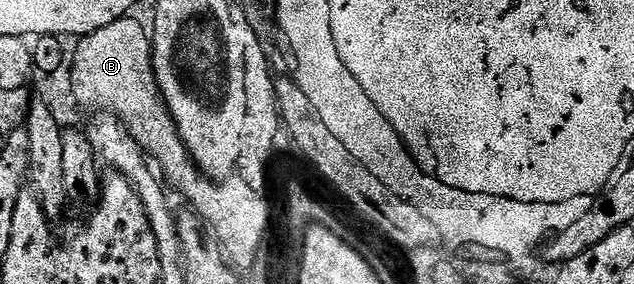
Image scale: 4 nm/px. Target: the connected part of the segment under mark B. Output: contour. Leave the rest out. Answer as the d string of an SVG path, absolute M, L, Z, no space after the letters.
M133 17L120 18L78 41L80 44L69 66L77 103L82 109L101 108L118 117L145 154L150 159L156 158L155 166L164 185L174 186L194 206L190 207L221 243L228 261L237 268L250 268L257 261L256 254L266 245L269 202L244 176L230 176L224 180L209 178L193 163L160 95L153 70L150 33L146 25L144 28Z

